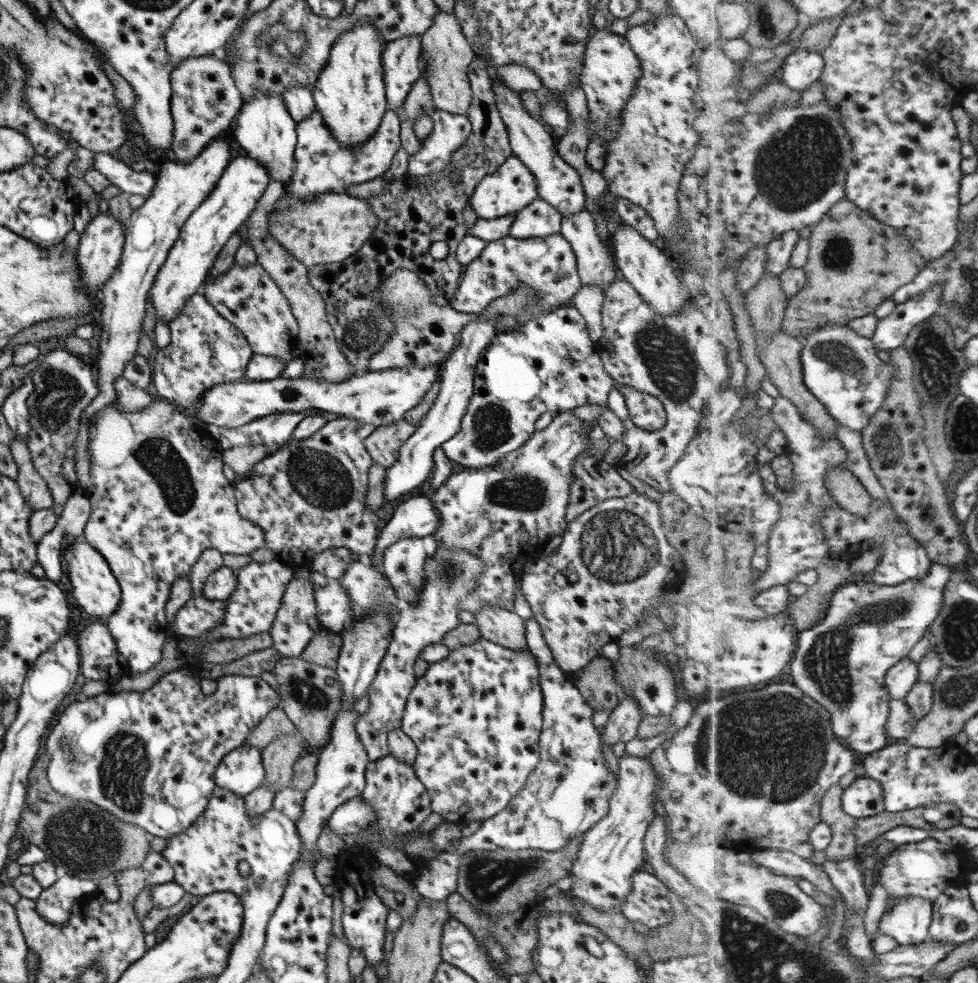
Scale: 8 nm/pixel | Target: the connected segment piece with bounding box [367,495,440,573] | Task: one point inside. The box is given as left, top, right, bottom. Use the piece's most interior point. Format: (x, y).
(416, 517)

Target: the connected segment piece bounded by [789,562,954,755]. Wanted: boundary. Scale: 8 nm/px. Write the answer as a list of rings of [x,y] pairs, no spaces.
[[[933,562],[928,577],[898,586],[881,586],[855,579],[834,592],[825,618],[818,625],[799,633],[794,659],[789,665],[793,683],[832,714],[832,727],[837,738],[855,753],[876,753],[892,741],[887,727],[892,702],[887,687],[889,669],[911,654],[923,636],[929,634],[929,626],[944,609],[944,592],[952,581],[953,569],[953,566]]]

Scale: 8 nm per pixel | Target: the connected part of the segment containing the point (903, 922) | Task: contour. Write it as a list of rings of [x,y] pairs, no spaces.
[[[925,897],[895,900],[891,912],[885,912],[877,934],[893,936],[900,945],[921,945],[931,938],[933,903]]]

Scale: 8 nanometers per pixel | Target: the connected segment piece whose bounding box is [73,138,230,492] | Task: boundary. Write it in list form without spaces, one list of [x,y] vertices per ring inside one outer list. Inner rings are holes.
[[[214,139],[189,162],[161,162],[154,172],[156,181],[153,188],[144,199],[144,203],[132,210],[127,220],[123,222],[124,245],[119,262],[111,276],[104,282],[103,303],[100,305],[101,334],[98,341],[99,356],[97,364],[97,394],[82,410],[79,432],[74,446],[74,471],[76,489],[85,492],[90,484],[90,458],[88,453],[89,427],[91,419],[97,412],[109,406],[116,400],[114,381],[122,376],[123,367],[136,356],[137,340],[142,330],[145,302],[148,291],[161,264],[177,235],[180,227],[189,218],[193,210],[207,198],[213,190],[217,179],[229,164],[229,143],[225,139]]]

